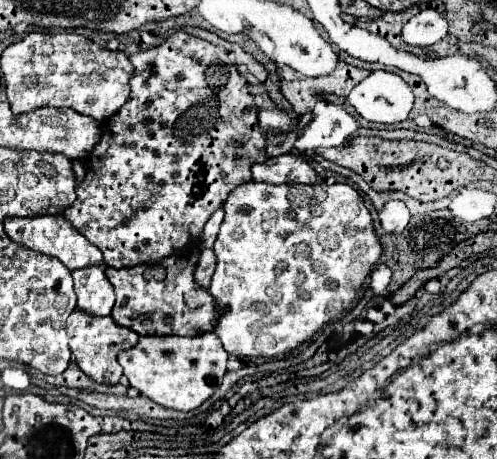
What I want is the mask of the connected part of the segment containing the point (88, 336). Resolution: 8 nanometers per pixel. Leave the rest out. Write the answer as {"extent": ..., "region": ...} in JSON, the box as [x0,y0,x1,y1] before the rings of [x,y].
{"extent":[67,310,139,384],"region":[[[73,310],[73,314],[67,318],[67,334],[69,334],[69,346],[73,352],[73,360],[77,362],[77,366],[91,376],[97,382],[105,382],[105,384],[117,384],[123,370],[117,362],[117,354],[121,350],[133,348],[139,340],[139,334],[129,330],[129,328],[121,328],[113,322],[111,316],[91,316],[85,314],[83,310]]]}

